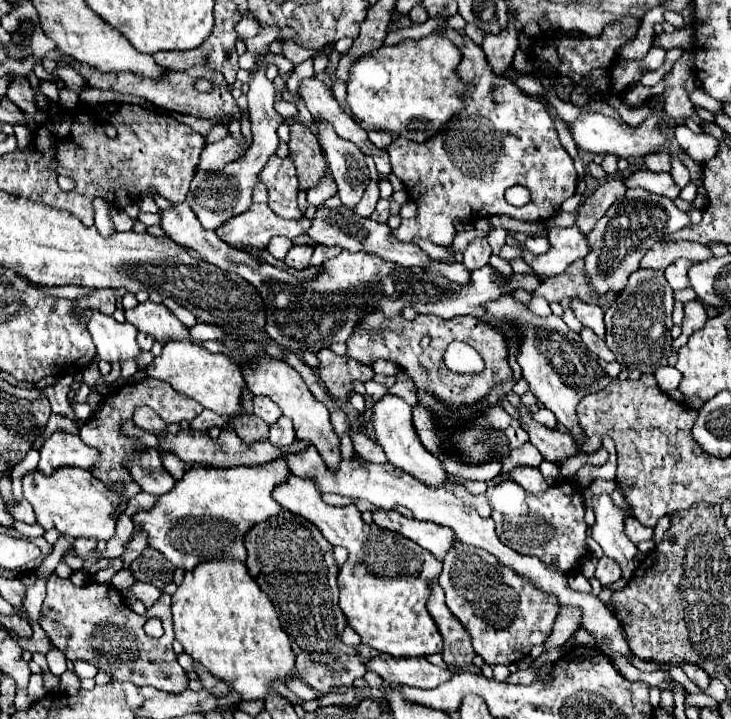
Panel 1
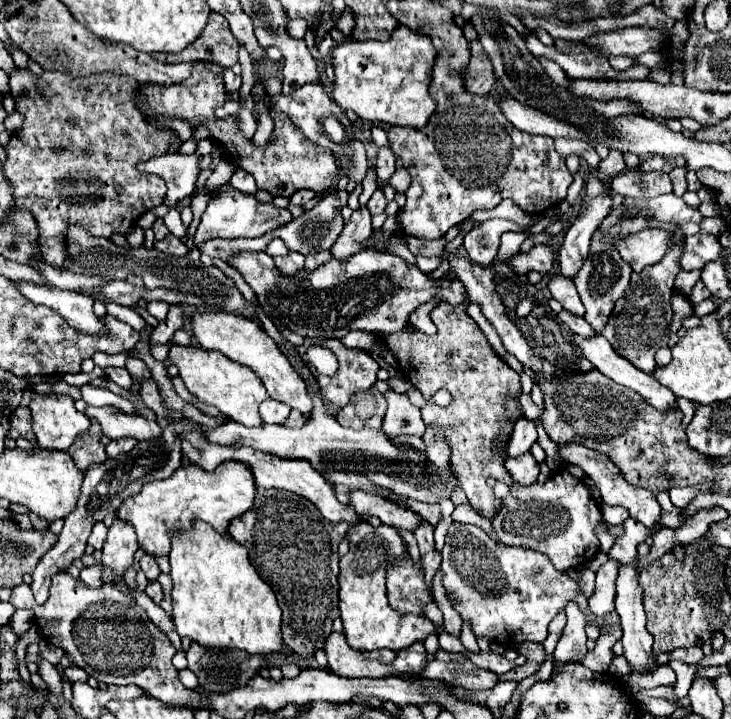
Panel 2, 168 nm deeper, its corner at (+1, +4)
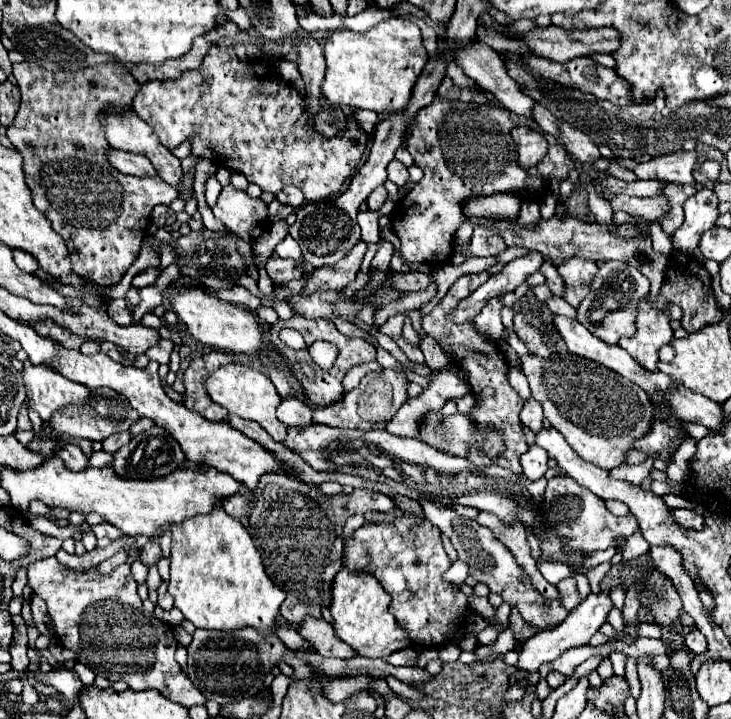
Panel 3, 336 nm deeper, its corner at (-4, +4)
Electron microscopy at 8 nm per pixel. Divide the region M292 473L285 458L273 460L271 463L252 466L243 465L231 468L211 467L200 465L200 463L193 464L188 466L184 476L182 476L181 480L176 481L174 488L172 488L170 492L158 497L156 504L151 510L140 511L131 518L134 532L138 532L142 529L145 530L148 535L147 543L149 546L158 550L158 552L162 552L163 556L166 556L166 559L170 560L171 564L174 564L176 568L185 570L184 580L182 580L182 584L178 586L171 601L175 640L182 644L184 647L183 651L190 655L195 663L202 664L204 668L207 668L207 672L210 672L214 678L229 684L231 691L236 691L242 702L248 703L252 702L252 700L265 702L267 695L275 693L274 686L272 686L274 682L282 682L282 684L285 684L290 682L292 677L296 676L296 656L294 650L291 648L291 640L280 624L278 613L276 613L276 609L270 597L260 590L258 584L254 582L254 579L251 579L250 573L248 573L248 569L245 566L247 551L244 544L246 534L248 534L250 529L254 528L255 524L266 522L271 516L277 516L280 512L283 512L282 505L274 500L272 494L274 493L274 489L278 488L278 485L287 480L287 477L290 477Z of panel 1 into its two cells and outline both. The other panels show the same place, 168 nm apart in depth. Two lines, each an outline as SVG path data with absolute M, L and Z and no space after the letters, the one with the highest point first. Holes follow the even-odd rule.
M285 458L231 468L193 464L170 492L158 497L151 510L140 511L131 518L134 532L145 530L149 546L162 552L176 568L185 571L213 560L246 563L246 534L255 524L283 512L282 505L272 494L292 473Z
M213 560L200 563L192 571L185 571L184 580L172 596L172 615L175 640L195 663L202 664L214 678L230 685L242 702L266 701L267 695L275 693L274 682L290 682L296 676L296 656L291 640L283 630L278 613L258 584L251 579L245 563L229 560Z

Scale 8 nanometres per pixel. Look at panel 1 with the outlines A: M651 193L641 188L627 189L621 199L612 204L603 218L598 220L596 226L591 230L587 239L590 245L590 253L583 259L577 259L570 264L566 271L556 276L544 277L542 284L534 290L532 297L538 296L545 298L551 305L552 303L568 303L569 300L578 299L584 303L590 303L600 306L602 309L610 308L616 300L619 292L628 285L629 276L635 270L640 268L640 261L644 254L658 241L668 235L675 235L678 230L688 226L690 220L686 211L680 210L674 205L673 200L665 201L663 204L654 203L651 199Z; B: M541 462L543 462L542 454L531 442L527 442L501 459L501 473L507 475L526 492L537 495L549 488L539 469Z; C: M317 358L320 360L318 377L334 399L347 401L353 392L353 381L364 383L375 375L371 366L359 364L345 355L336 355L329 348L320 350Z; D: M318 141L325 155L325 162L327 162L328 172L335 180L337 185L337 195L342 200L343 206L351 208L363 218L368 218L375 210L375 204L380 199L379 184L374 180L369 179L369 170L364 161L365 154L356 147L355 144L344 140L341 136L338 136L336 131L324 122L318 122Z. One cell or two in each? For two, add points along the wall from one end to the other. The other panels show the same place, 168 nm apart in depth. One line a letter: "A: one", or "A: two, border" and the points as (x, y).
A: two, border (583, 259), (586, 277), (596, 293), (606, 294), (610, 290), (618, 292)
B: two, border (538, 468), (523, 465), (515, 467), (507, 475)
C: one
D: two, border (369, 179), (359, 202), (353, 209)

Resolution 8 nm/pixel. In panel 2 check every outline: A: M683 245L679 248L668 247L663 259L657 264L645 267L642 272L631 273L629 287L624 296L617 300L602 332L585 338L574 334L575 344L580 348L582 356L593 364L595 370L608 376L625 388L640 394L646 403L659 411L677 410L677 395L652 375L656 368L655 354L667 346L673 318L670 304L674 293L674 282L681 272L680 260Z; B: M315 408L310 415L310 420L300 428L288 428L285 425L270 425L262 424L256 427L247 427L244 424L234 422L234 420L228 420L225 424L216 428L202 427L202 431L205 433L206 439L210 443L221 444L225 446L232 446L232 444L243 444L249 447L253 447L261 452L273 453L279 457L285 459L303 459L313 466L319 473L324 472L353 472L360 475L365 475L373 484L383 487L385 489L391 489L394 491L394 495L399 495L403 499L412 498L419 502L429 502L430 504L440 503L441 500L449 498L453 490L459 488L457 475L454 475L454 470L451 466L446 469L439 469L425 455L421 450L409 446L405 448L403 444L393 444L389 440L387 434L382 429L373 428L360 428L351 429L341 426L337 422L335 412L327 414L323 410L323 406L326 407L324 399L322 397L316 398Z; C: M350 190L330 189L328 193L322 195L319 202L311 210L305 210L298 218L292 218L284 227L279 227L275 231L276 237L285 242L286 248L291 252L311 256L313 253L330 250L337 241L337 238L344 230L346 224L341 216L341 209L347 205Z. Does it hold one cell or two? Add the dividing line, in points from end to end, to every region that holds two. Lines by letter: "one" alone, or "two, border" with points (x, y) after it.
A: two, border (599, 333), (618, 354), (643, 371), (651, 373)
B: one
C: one

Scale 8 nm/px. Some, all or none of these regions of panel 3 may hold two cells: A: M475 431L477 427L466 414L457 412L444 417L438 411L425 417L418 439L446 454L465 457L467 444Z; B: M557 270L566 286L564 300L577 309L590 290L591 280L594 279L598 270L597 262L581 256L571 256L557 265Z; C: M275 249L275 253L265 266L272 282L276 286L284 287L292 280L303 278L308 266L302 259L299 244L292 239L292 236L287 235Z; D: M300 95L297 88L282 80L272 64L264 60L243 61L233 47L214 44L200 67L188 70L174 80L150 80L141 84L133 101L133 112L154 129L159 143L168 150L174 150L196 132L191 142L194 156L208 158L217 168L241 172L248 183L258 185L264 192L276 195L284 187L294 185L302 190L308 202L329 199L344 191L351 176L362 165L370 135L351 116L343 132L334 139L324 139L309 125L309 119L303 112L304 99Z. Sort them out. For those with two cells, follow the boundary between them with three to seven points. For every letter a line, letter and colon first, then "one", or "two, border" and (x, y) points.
A: one
B: one
C: two, border (275, 252), (277, 255), (285, 258), (301, 259)
D: one

